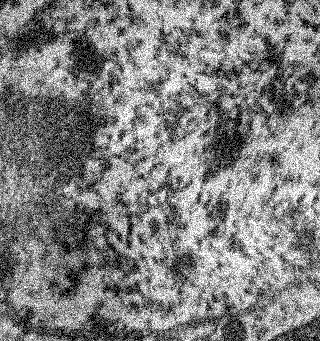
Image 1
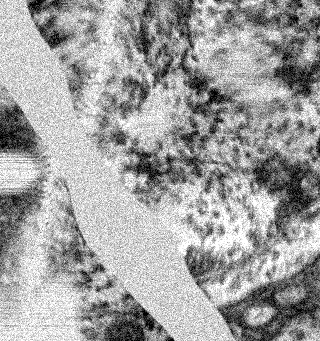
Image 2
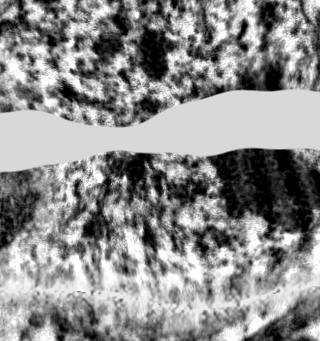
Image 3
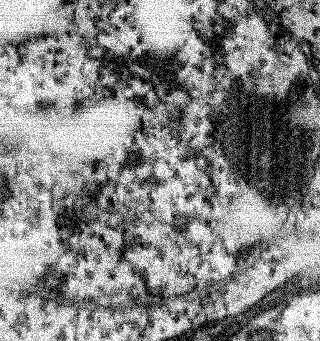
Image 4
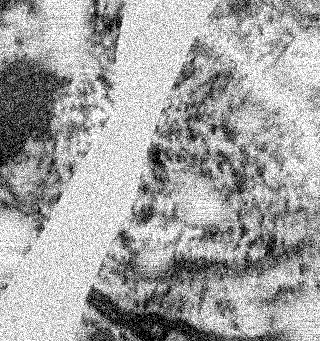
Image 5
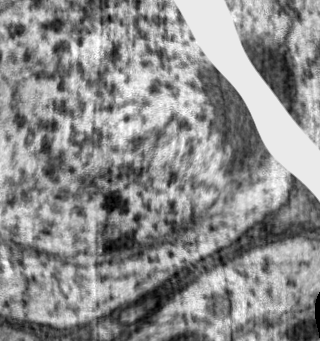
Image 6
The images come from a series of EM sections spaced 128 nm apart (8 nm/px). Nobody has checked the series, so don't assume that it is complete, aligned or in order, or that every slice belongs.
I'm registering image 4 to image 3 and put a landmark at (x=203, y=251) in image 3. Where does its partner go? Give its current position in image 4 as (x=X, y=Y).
(x=203, y=215)

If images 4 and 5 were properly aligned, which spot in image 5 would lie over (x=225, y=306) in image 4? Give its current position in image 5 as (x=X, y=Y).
(x=121, y=303)

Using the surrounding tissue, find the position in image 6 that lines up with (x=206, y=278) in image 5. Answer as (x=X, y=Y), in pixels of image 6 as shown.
(x=87, y=272)

